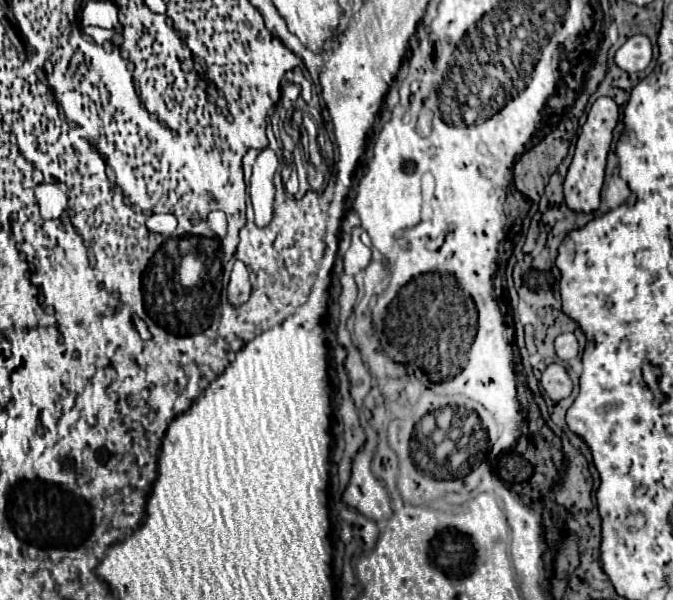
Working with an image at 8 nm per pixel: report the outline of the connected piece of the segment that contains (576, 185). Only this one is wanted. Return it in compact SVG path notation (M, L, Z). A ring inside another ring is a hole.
M597 98L589 110L583 132L577 138L575 156L569 166L567 178L565 178L565 202L575 212L591 214L599 208L599 194L601 194L601 186L603 186L607 154L609 154L609 148L613 142L613 130L617 126L617 120L619 120L619 106L611 98Z

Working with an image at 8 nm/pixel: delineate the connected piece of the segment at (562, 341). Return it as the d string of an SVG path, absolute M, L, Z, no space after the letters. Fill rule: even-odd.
M559 334L555 338L555 350L557 350L557 356L561 356L561 360L565 360L565 362L573 360L579 354L577 336L575 334Z

